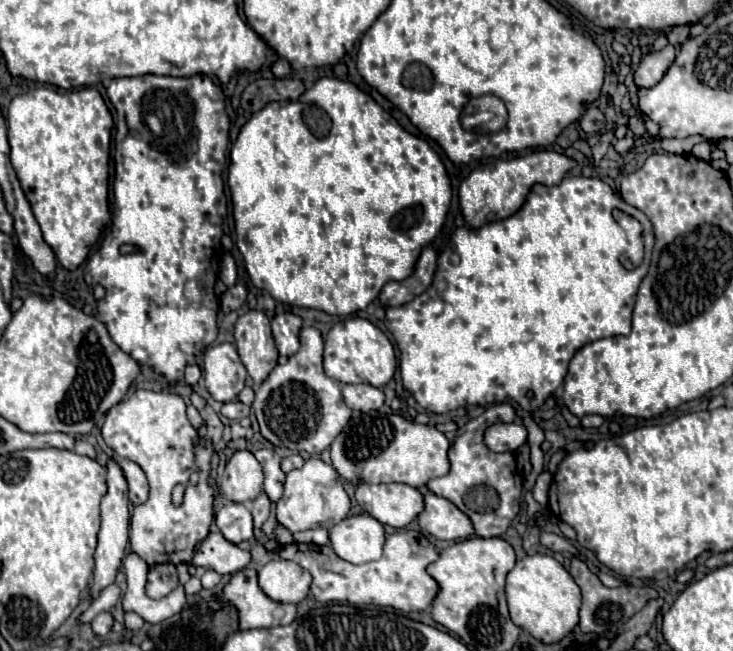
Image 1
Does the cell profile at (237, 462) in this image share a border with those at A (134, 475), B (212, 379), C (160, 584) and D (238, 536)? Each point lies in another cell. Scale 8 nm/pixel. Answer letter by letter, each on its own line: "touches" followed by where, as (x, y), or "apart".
A: apart
B: apart
C: apart
D: touches (236, 502)

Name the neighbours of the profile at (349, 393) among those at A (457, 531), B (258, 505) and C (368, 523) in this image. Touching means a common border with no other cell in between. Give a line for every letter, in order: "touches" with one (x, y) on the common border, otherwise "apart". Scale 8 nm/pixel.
A: apart
B: apart
C: apart

